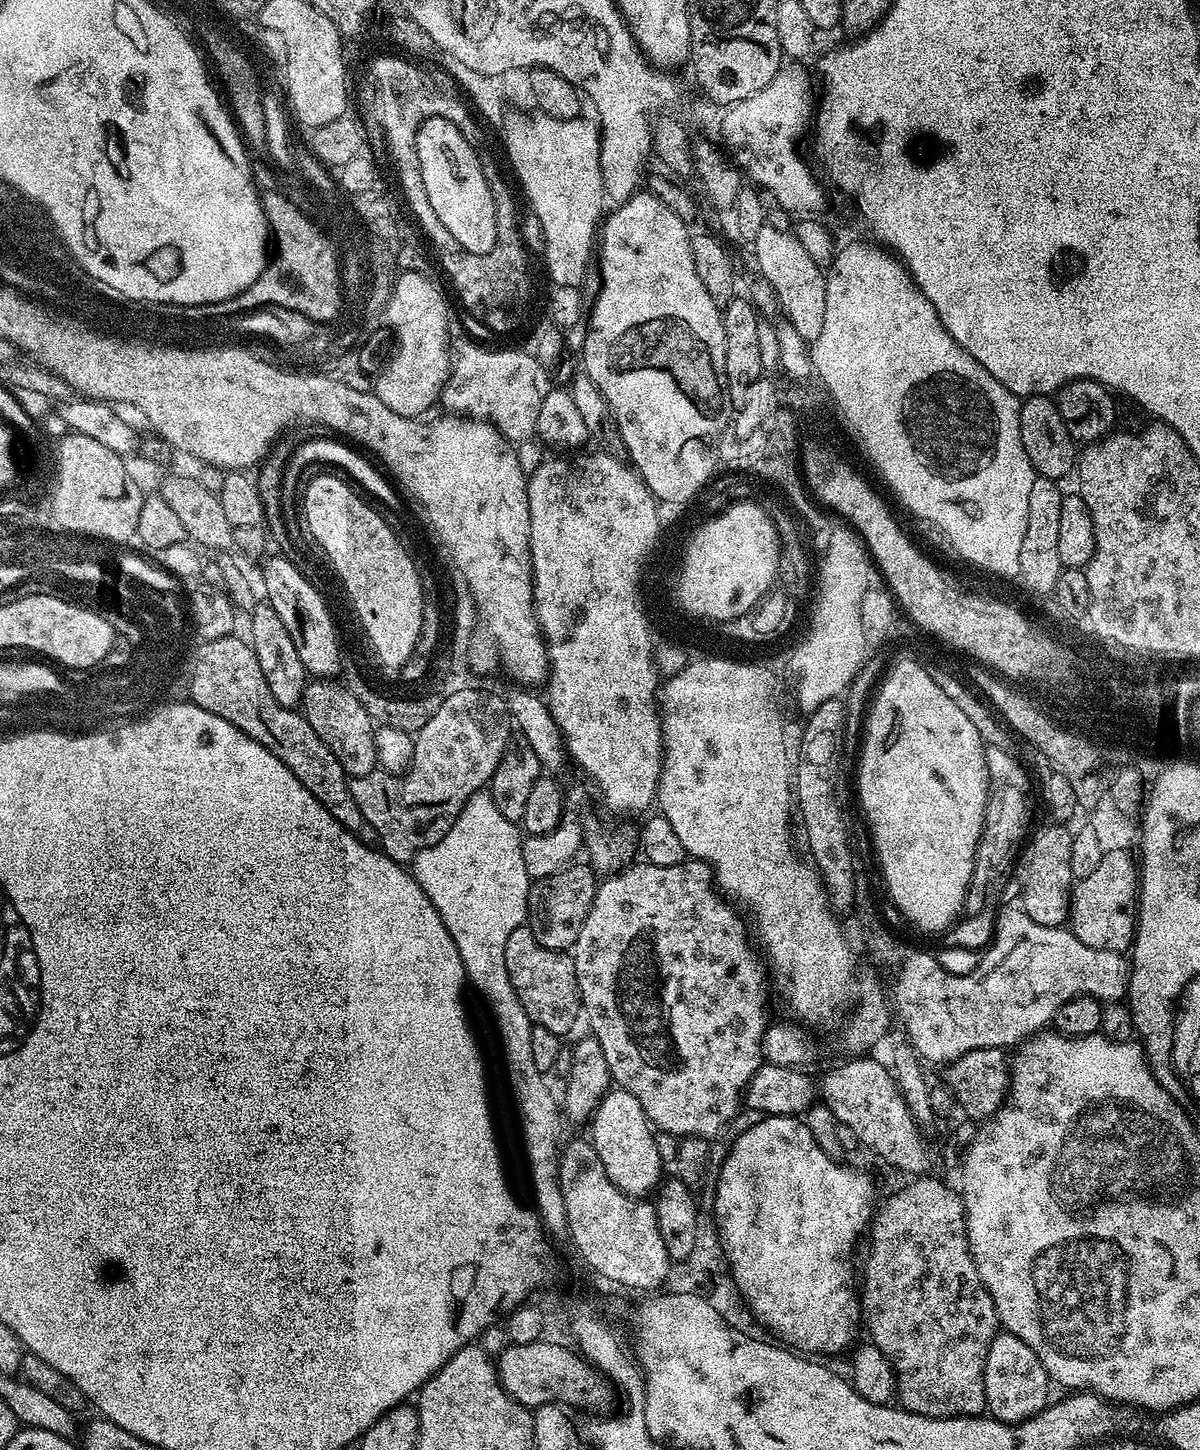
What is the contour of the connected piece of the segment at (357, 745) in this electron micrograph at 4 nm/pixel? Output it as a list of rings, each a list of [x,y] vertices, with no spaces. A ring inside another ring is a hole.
[[[324,678],[309,679],[299,711],[303,712],[306,722],[310,722],[314,734],[318,734],[318,738],[322,738],[326,746],[330,746],[334,758],[338,758],[347,776],[351,778],[375,772],[378,768],[374,746],[377,725],[350,689],[343,683],[332,683],[336,682],[329,682]]]

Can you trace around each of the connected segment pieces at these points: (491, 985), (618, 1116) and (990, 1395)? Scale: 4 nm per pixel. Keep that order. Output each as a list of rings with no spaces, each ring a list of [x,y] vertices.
[[[481,790],[470,797],[450,830],[446,830],[446,834],[437,844],[412,857],[410,871],[418,886],[422,886],[426,898],[430,898],[430,902],[438,910],[446,930],[450,930],[471,987],[473,984],[484,995],[484,1000],[496,1019],[496,1032],[500,1035],[500,1044],[504,1047],[504,1064],[508,1067],[508,1084],[512,1087],[513,1098],[516,1099],[516,1112],[520,1115],[520,1128],[524,1131],[524,1148],[528,1151],[528,1164],[532,1167],[532,1192],[536,1195],[534,1207],[549,1233],[564,1234],[568,1231],[568,1223],[559,1178],[562,1148],[561,1145],[556,1145],[560,1140],[562,1108],[557,1097],[556,1100],[552,1097],[552,1092],[544,1081],[547,1080],[545,1073],[540,1072],[534,1062],[534,1025],[526,1014],[514,990],[514,982],[510,982],[510,974],[506,970],[506,942],[510,942],[510,934],[514,934],[514,930],[525,927],[528,920],[528,895],[534,883],[526,870],[526,861],[522,858],[523,845],[521,829],[513,820],[505,818],[499,812],[498,806],[494,806],[491,791]]]
[[[613,1087],[592,1113],[591,1124],[590,1143],[598,1158],[602,1158],[602,1166],[606,1166],[606,1178],[610,1178],[610,1182],[614,1182],[614,1186],[618,1186],[618,1190],[628,1196],[644,1198],[655,1193],[662,1180],[660,1171],[665,1171],[666,1165],[659,1158],[658,1146],[655,1144],[656,1132],[646,1118],[646,1110],[642,1110],[642,1105],[638,1103],[638,1098],[634,1098],[634,1094],[625,1088]]]
[[[1000,1330],[990,1342],[990,1350],[986,1354],[984,1367],[984,1385],[986,1386],[986,1402],[984,1403],[987,1415],[1004,1424],[1017,1424],[1036,1416],[1050,1403],[1048,1387],[1050,1381],[1046,1366],[1038,1362],[1038,1354],[1022,1342],[1014,1334]]]

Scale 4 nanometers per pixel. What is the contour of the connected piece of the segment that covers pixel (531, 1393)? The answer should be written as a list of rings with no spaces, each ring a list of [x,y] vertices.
[[[541,1338],[529,1344],[510,1344],[509,1348],[498,1356],[500,1385],[508,1391],[510,1398],[514,1398],[523,1408],[529,1410],[557,1402],[564,1406],[573,1404],[576,1408],[606,1407],[612,1398],[613,1385],[593,1368],[579,1351],[569,1348],[551,1344],[548,1338]]]

